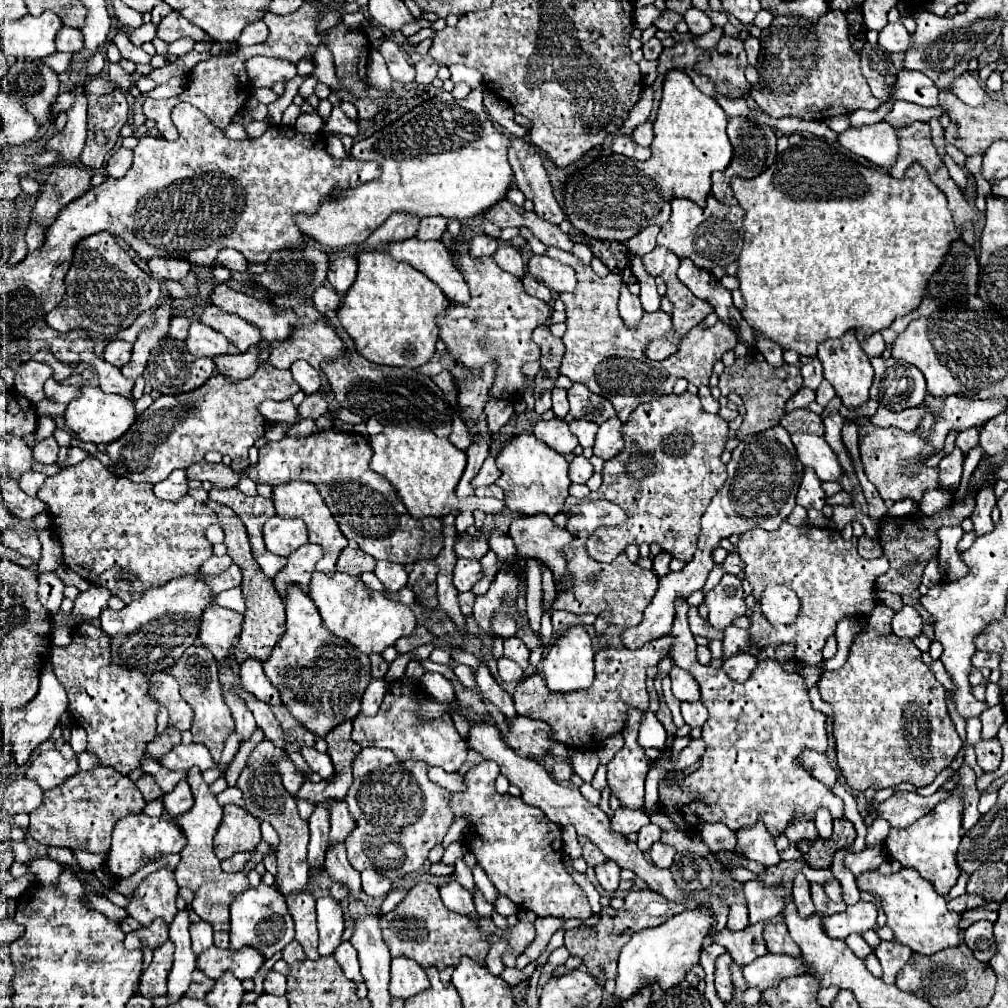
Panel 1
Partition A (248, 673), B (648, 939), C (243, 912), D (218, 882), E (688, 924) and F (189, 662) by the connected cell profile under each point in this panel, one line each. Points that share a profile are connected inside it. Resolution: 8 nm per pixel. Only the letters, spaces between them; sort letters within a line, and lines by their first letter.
A
B E
C
D
F

